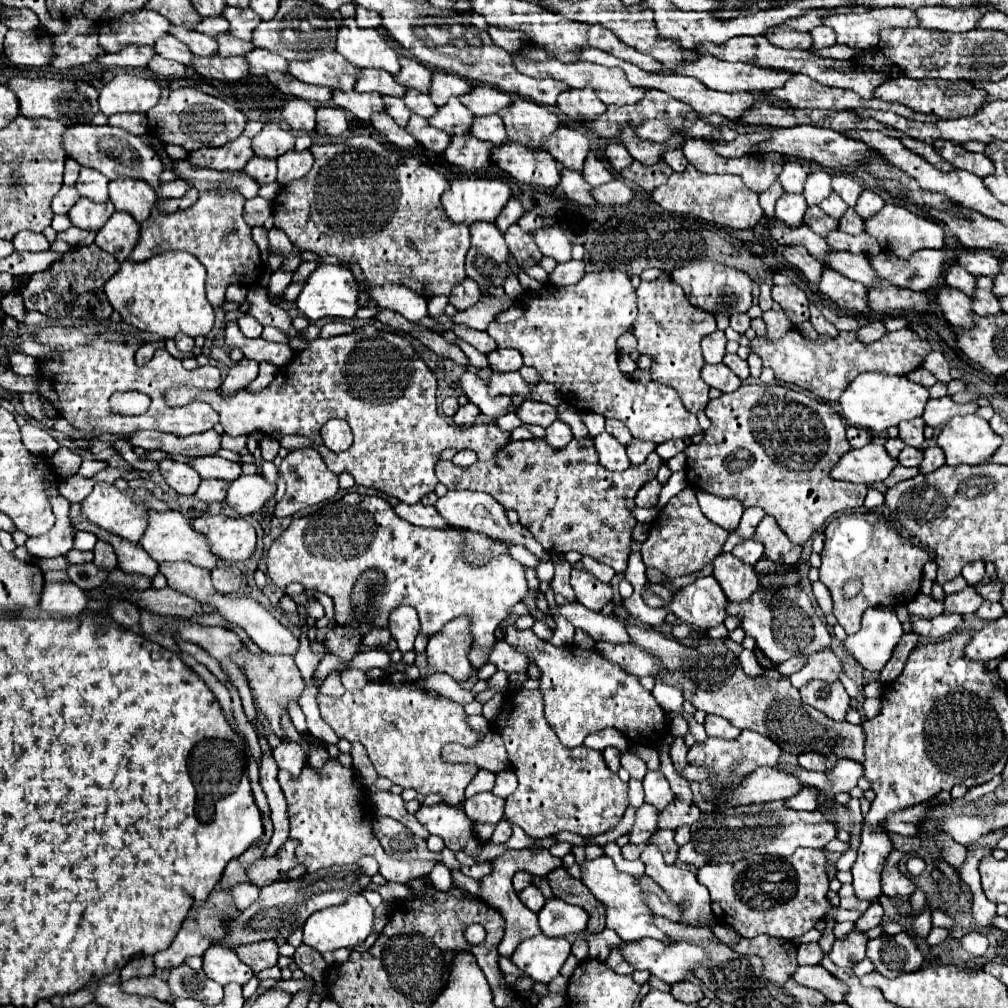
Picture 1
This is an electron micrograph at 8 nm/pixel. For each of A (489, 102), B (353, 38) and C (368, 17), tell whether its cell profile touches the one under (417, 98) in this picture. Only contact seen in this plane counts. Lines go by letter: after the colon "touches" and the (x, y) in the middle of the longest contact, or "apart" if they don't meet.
A: apart
B: apart
C: apart

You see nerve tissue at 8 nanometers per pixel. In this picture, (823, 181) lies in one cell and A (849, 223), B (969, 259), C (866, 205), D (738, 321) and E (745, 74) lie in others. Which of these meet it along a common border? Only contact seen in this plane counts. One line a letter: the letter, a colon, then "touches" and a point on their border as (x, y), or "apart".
A: apart
B: apart
C: apart
D: apart
E: apart

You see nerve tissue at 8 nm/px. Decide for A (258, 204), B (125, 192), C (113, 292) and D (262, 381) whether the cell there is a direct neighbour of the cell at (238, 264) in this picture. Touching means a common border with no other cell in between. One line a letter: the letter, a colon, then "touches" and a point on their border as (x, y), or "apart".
A: touches (242, 215)
B: touches (149, 215)
C: touches (194, 257)
D: apart

